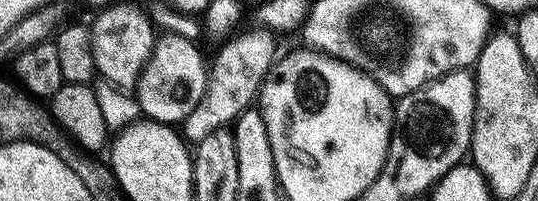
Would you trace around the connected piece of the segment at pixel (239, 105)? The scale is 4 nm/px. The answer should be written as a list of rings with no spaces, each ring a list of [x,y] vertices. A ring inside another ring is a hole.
[[[254,28],[249,35],[242,34],[228,41],[211,59],[205,98],[182,123],[183,137],[192,144],[204,140],[218,129],[231,125],[241,113],[249,109],[259,95],[262,81],[273,67],[275,35],[263,28]]]

